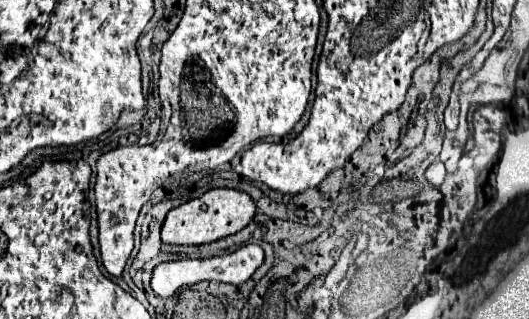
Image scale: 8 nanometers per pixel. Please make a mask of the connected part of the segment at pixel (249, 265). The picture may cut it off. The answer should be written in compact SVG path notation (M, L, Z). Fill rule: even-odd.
M244 245L234 253L226 253L222 257L210 257L210 259L180 259L170 263L160 263L152 271L152 289L160 297L168 299L172 297L180 287L194 285L198 281L222 281L230 285L240 285L252 277L252 273L262 265L264 251L260 245Z

